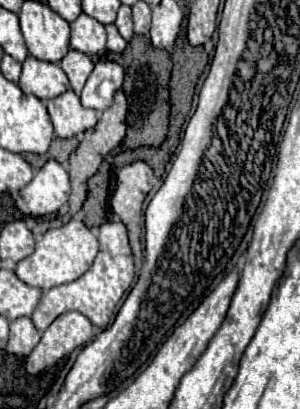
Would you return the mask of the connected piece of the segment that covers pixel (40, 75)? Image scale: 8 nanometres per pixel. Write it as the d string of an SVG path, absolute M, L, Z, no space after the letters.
M28 56L22 62L22 76L18 86L24 94L34 94L40 100L50 100L70 90L68 76L58 64L44 62L34 56Z

